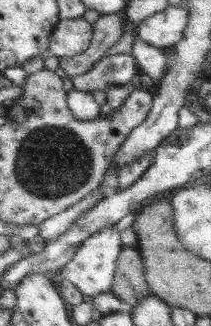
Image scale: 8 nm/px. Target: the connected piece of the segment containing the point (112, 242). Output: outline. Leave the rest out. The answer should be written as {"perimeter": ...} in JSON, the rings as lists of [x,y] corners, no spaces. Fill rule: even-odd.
{"perimeter":[[[110,225],[104,230],[88,237],[82,241],[80,247],[77,247],[74,257],[67,263],[67,266],[61,270],[60,277],[74,282],[74,285],[92,298],[101,293],[111,291],[115,283],[115,273],[119,267],[119,257],[125,246],[120,241],[120,231]]]}

